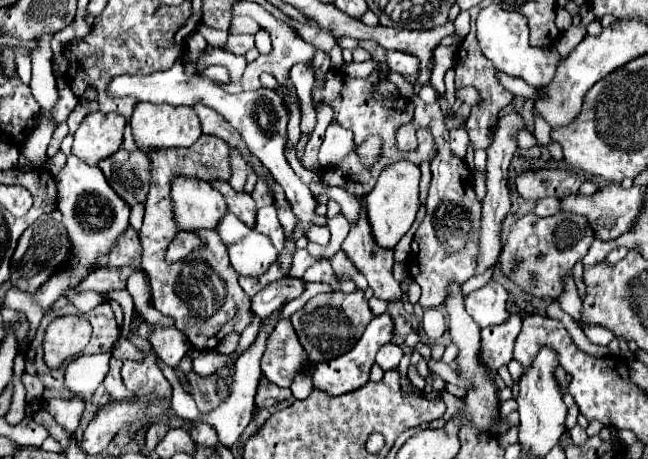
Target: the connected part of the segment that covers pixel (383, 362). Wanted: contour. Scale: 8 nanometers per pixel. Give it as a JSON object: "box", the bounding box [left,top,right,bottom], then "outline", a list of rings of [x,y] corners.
{"box":[376,344,404,370],"outline":[[[384,344],[378,354],[376,354],[376,364],[382,368],[382,370],[394,370],[398,366],[398,362],[402,360],[404,352],[400,350],[400,346],[396,344]]]}

